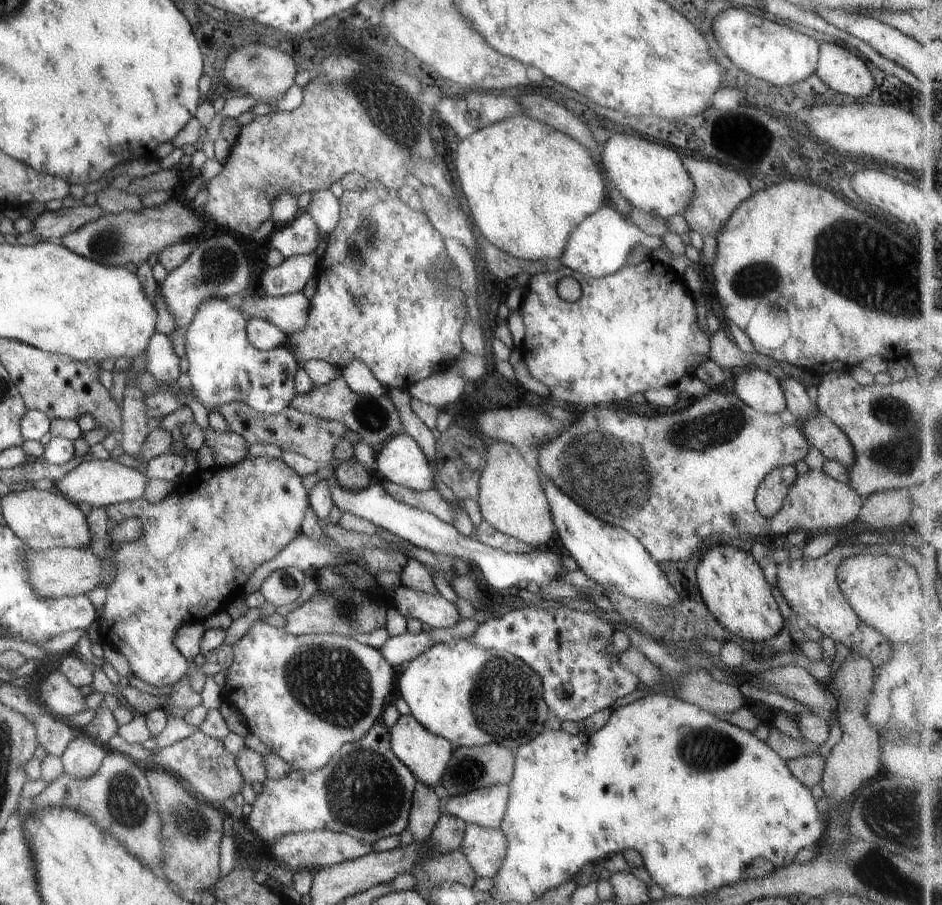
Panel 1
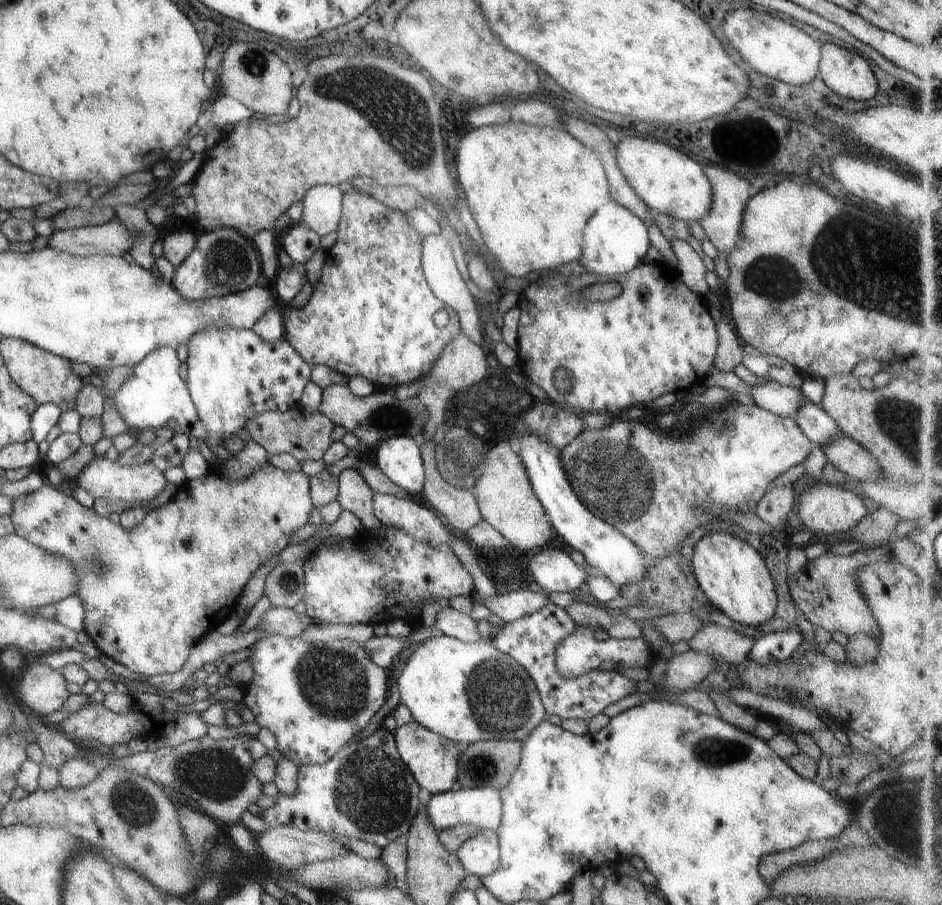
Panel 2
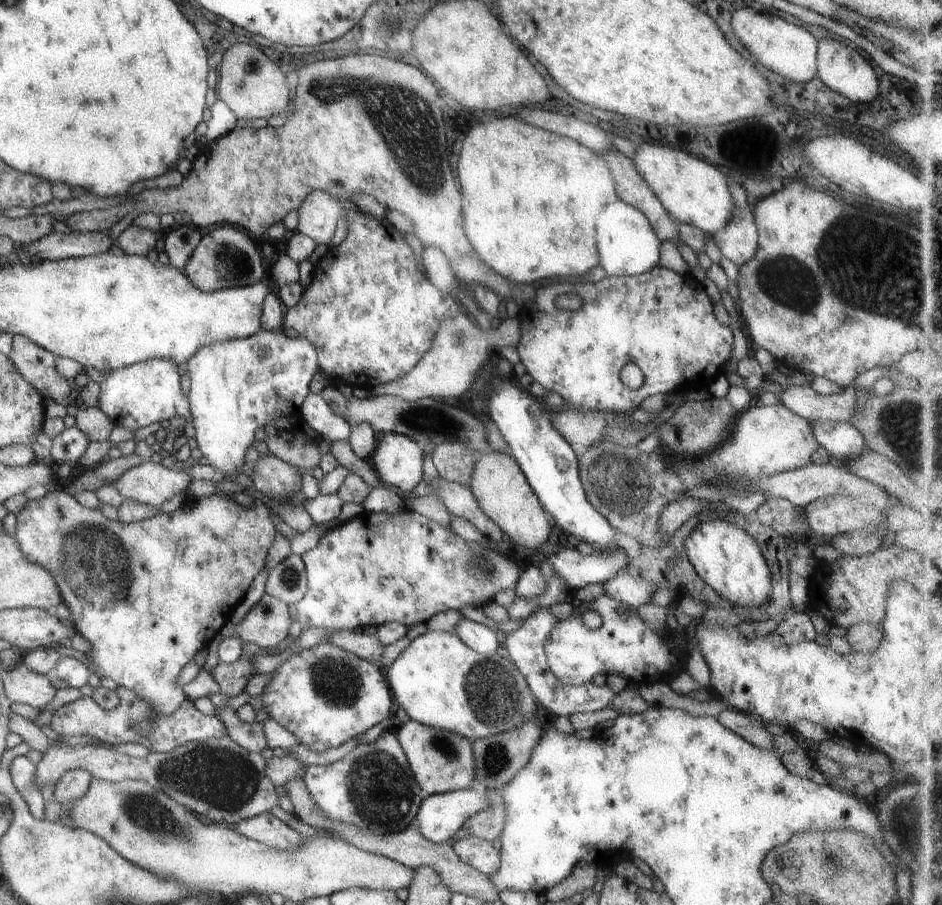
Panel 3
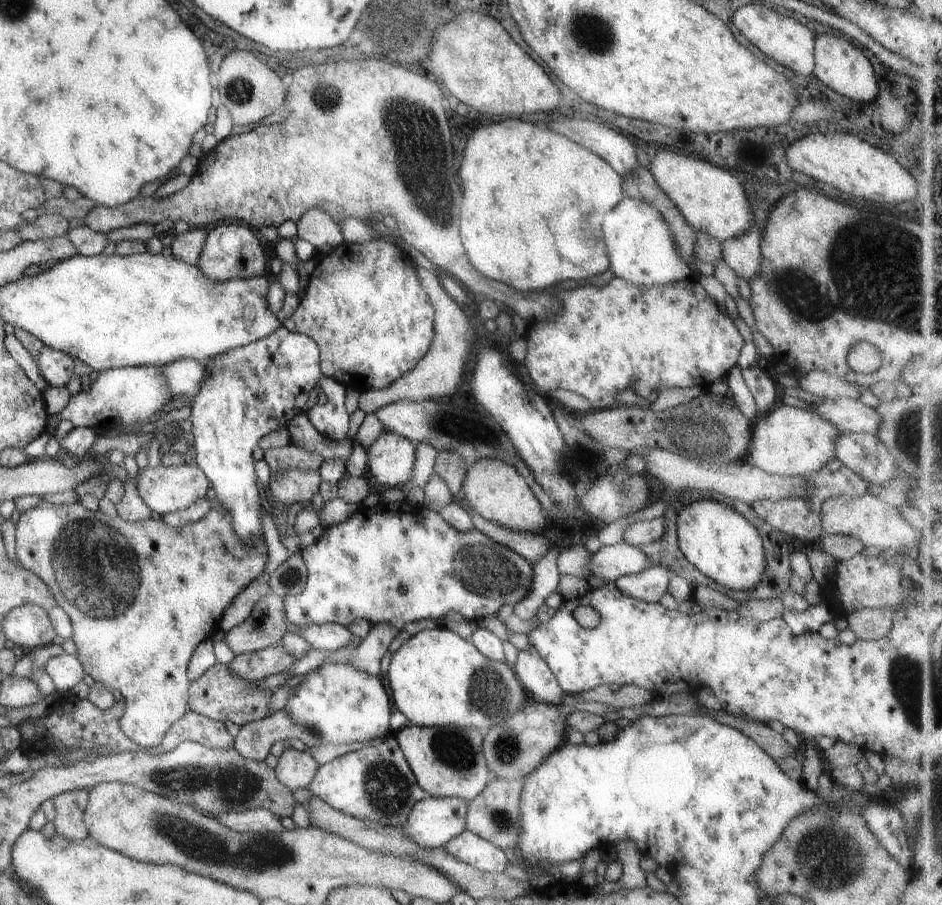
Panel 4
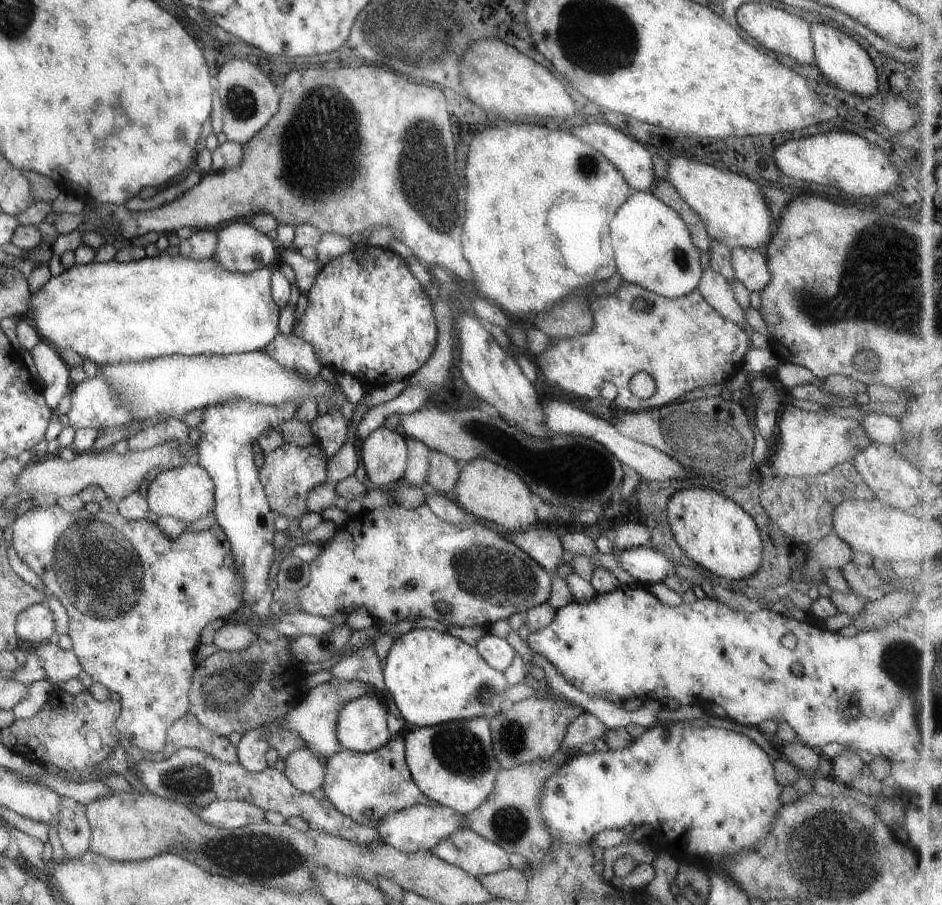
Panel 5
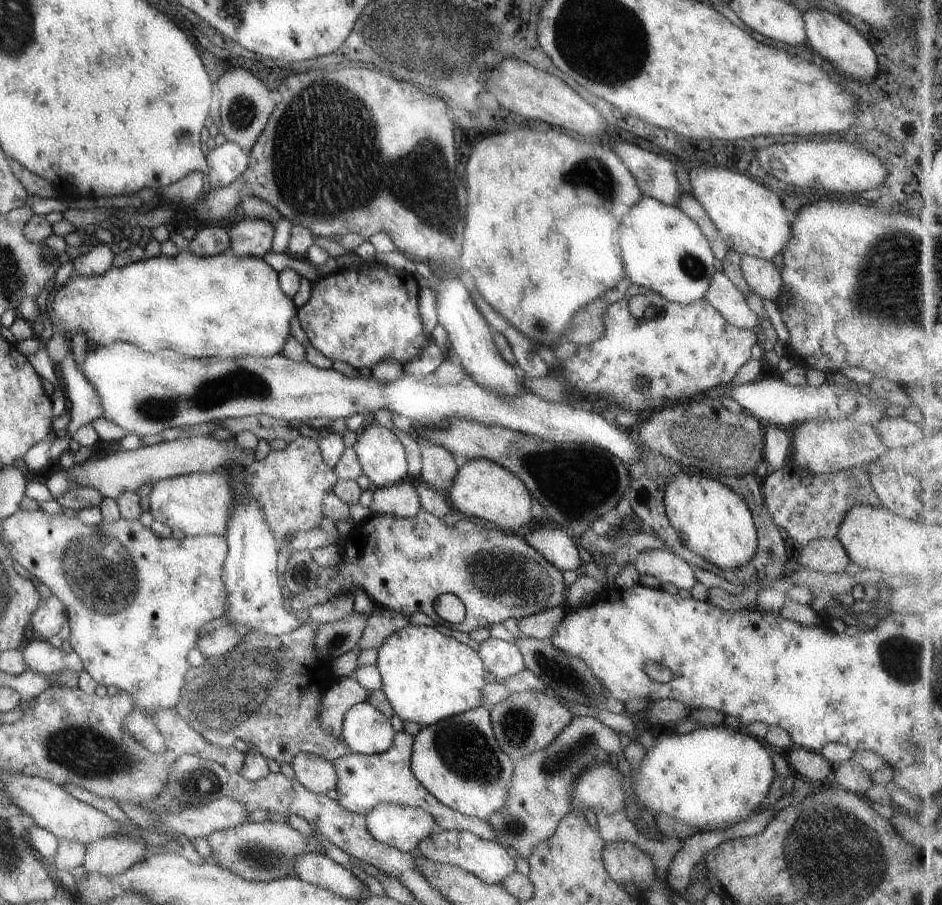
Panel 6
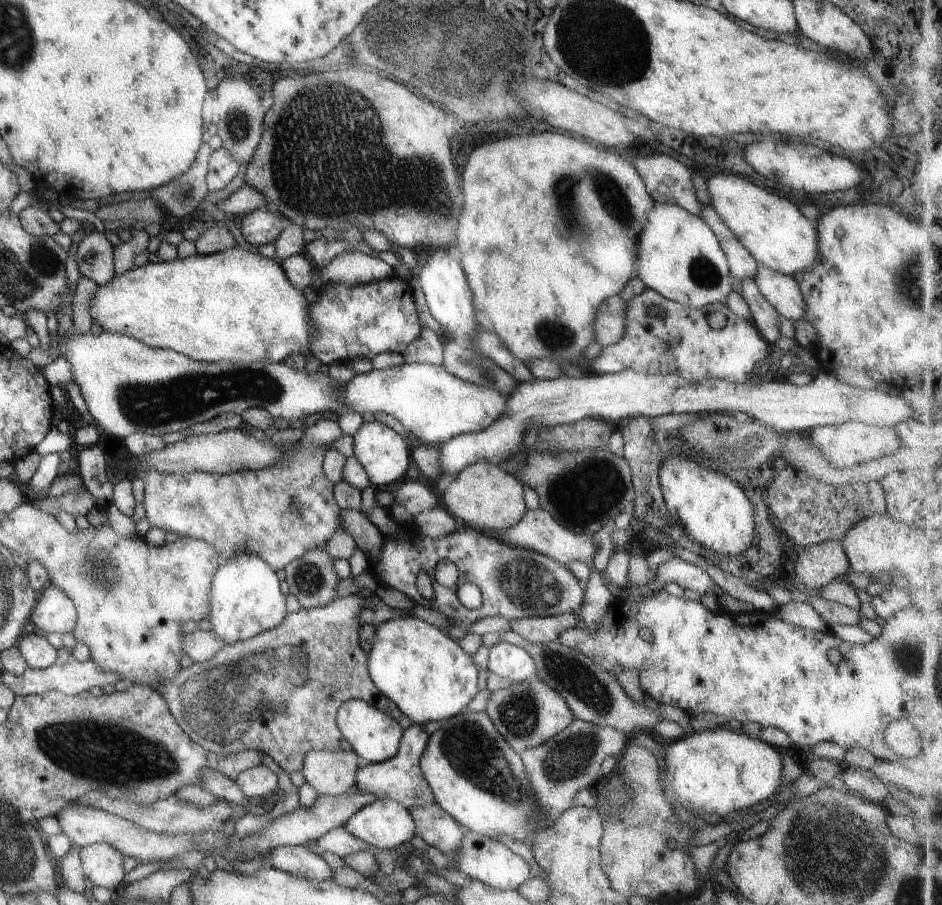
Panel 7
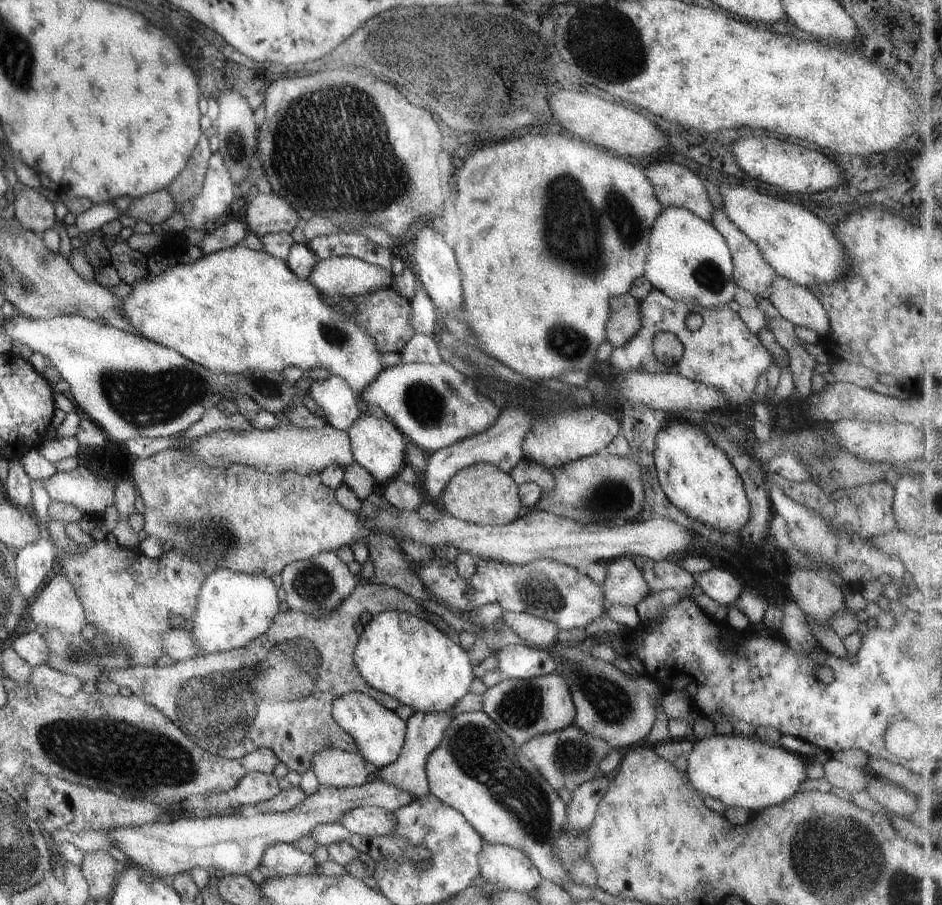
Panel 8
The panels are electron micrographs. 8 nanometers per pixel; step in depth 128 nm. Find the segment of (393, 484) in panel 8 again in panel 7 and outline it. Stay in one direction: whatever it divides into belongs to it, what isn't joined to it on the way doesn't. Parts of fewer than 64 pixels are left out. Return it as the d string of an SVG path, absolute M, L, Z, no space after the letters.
M415 480L401 482L395 488L393 497L394 502L401 504L411 515L437 508L435 495L423 484Z

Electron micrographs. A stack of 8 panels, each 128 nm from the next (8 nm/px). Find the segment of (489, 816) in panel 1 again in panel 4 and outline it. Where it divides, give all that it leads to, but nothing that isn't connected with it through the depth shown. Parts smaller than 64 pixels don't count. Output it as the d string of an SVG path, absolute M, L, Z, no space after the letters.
M429 797L417 801L401 828L421 848L437 848L464 831L468 802L461 798Z

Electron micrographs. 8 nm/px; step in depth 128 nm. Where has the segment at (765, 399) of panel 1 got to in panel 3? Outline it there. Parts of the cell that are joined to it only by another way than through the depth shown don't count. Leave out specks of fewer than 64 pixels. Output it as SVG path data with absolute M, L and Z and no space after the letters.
M786 386L781 388L775 395L778 399L778 405L791 410L793 414L797 414L799 418L805 418L815 422L815 420L827 420L827 422L845 422L849 421L849 418L855 414L858 406L855 406L855 400L857 399L856 390L853 392L851 386L846 386L839 393L822 396L817 392L814 392L808 386Z

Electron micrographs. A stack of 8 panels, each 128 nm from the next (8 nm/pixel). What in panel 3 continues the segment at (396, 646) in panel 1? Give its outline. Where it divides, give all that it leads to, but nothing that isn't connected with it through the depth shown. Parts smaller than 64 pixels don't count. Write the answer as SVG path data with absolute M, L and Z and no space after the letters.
M338 630L331 632L325 642L354 654L357 658L367 660L374 665L379 665L378 661L385 646L381 646L375 638L375 634L361 635L352 630Z

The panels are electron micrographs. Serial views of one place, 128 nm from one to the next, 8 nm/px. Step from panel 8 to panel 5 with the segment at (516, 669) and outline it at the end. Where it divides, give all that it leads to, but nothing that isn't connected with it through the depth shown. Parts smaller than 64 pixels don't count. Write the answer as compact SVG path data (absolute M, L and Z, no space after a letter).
M488 631L474 646L479 656L486 661L491 668L503 673L505 668L511 664L515 652L513 647L503 638L496 637Z

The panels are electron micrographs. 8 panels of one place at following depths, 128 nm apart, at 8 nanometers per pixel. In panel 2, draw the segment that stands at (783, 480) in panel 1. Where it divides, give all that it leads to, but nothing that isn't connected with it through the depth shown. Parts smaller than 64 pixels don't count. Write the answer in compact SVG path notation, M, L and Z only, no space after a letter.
M777 487L764 492L757 501L754 513L771 529L785 527L787 512L793 503L792 487Z

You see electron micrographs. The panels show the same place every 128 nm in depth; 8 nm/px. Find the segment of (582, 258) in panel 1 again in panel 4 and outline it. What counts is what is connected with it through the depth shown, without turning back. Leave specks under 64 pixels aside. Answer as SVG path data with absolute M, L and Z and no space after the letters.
M624 196L603 218L601 230L609 260L608 269L615 277L645 286L663 286L695 277L692 267L677 254L669 224L655 207Z

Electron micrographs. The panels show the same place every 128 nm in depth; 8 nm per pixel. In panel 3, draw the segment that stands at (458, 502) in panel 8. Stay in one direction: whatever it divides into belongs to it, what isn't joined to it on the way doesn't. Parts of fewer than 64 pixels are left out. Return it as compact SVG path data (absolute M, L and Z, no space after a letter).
M490 449L482 451L473 466L467 487L485 516L501 529L509 545L537 548L549 536L551 519L531 490L517 463L509 455Z

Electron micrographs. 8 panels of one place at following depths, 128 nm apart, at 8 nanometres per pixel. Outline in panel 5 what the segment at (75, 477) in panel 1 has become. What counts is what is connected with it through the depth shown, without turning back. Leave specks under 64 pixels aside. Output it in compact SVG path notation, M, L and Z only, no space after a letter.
M187 462L171 470L158 471L147 486L145 498L148 510L158 517L173 516L175 520L191 523L213 510L213 481L202 466L196 462Z

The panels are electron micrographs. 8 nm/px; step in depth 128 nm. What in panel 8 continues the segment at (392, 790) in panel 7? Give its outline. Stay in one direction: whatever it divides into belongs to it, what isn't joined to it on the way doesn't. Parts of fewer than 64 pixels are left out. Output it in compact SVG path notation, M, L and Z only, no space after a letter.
M449 708L449 710L445 710L445 712L431 712L431 714L427 714L427 713L419 712L419 711L417 711L417 712L413 711L413 714L411 714L411 717L409 717L405 721L404 742L403 742L403 746L401 747L401 750L399 752L399 756L397 756L397 760L394 760L387 767L383 766L383 768L371 769L371 772L373 771L375 774L371 774L371 772L370 772L370 775L375 776L375 781L385 782L385 784L393 784L393 786L395 786L395 788L399 788L399 790L403 790L403 792L409 792L409 794L411 794L411 796L413 796L414 799L421 798L421 796L425 796L426 794L429 794L428 780L427 780L426 772L425 772L425 762L429 756L429 752L435 750L435 748L437 748L437 746L439 746L439 742L441 742L441 736L443 736L443 732L445 732L445 728L447 728L447 724L449 724L449 722L451 722L451 716L453 716L452 708Z

